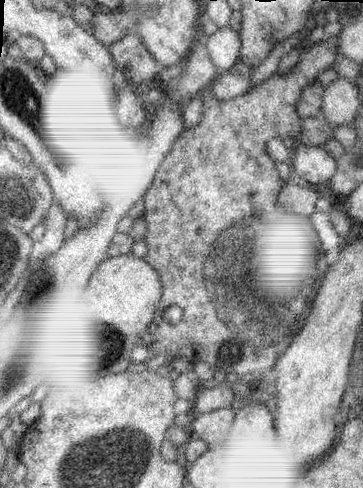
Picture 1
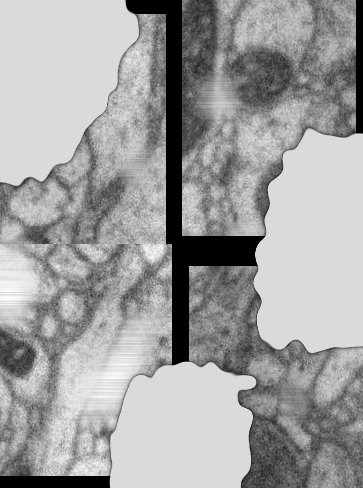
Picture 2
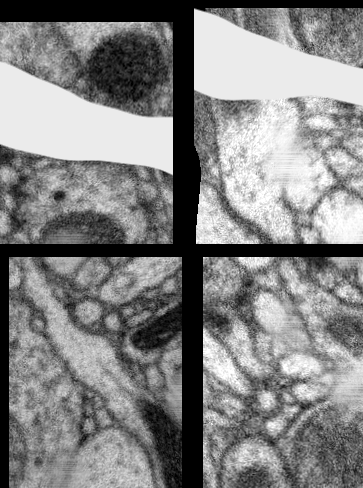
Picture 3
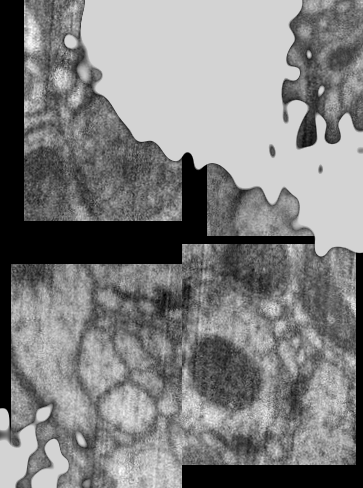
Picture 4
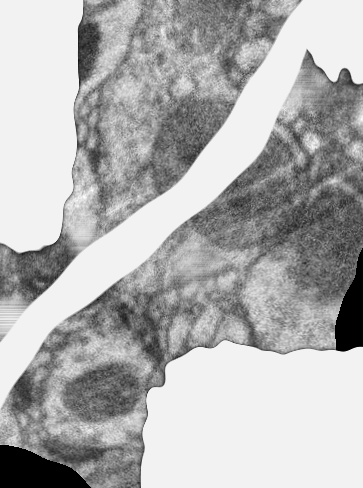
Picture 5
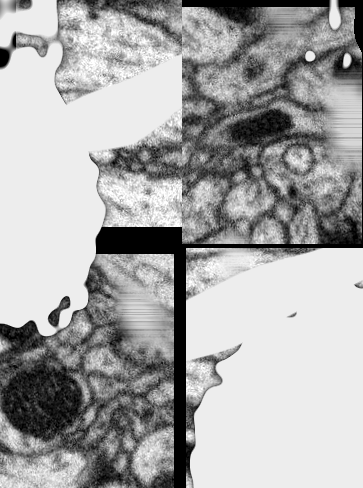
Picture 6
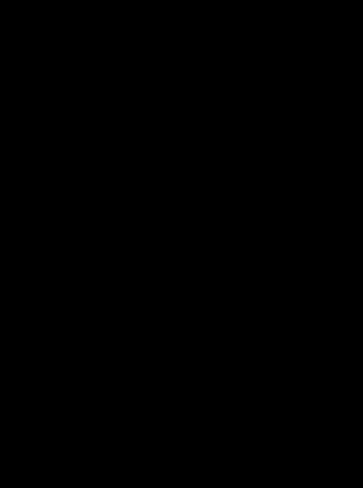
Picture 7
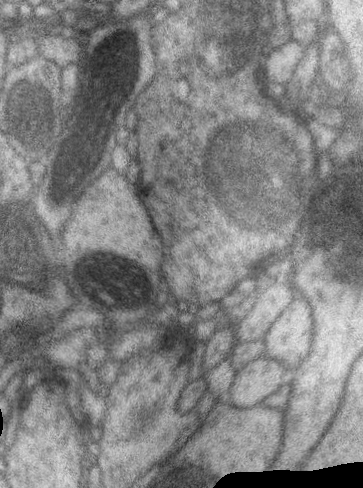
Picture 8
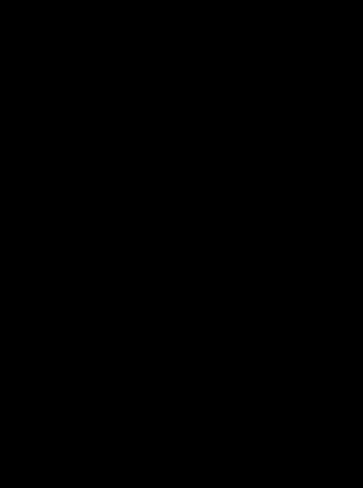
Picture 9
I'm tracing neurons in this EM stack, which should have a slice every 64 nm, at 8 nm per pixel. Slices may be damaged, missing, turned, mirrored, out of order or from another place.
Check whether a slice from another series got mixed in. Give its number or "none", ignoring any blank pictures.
6

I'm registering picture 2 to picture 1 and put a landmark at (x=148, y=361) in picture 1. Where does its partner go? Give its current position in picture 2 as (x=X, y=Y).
(x=316, y=80)

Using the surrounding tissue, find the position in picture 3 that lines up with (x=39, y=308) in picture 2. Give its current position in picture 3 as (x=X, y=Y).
(x=118, y=307)

